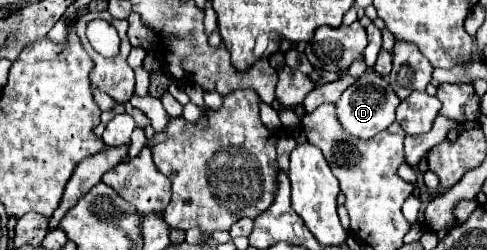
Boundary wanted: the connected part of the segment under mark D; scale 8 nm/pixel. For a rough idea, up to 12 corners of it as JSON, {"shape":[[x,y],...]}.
{"shape":[[366,72],[336,102],[344,132],[370,140],[394,122],[400,100]]}

